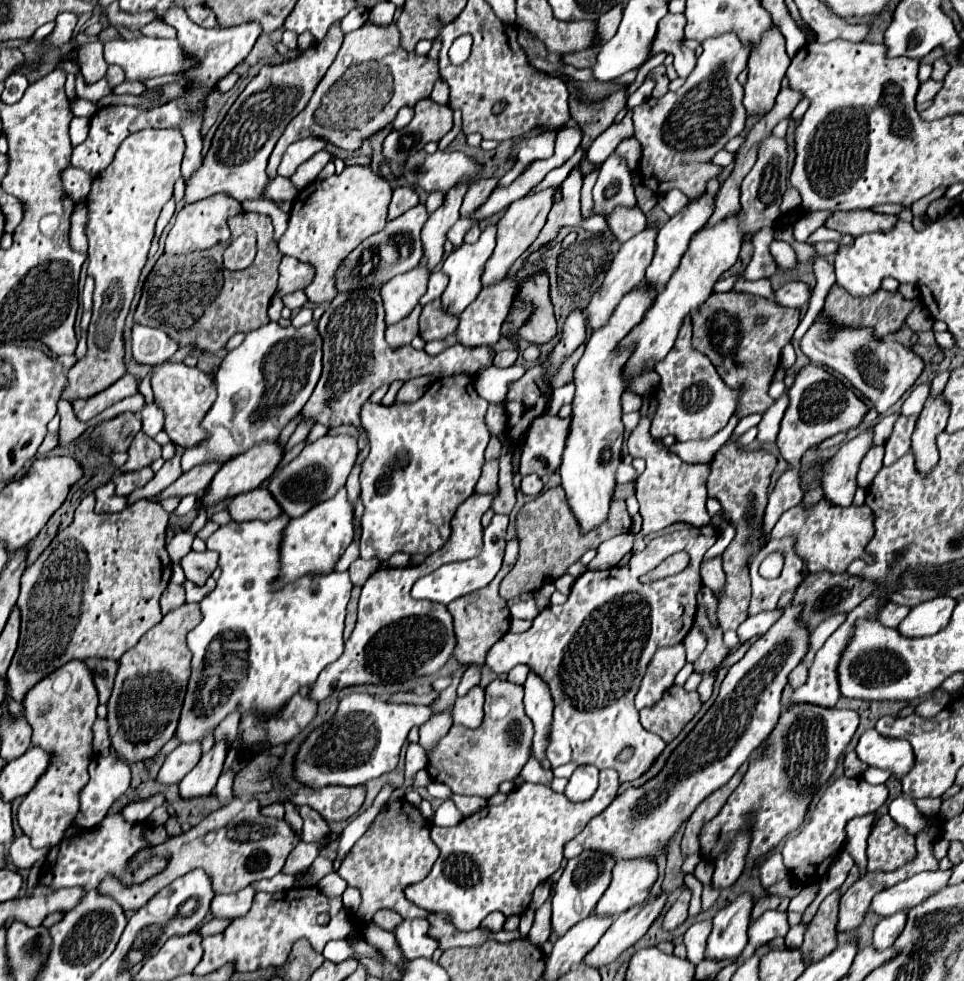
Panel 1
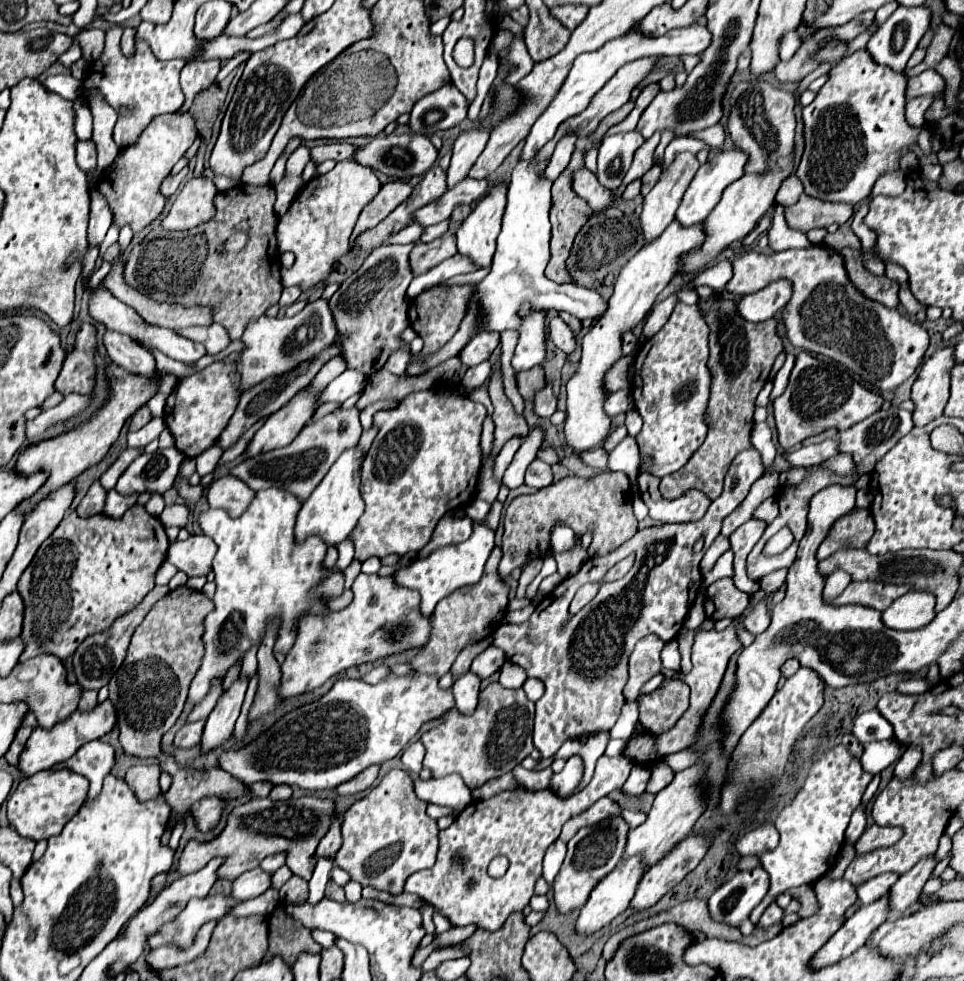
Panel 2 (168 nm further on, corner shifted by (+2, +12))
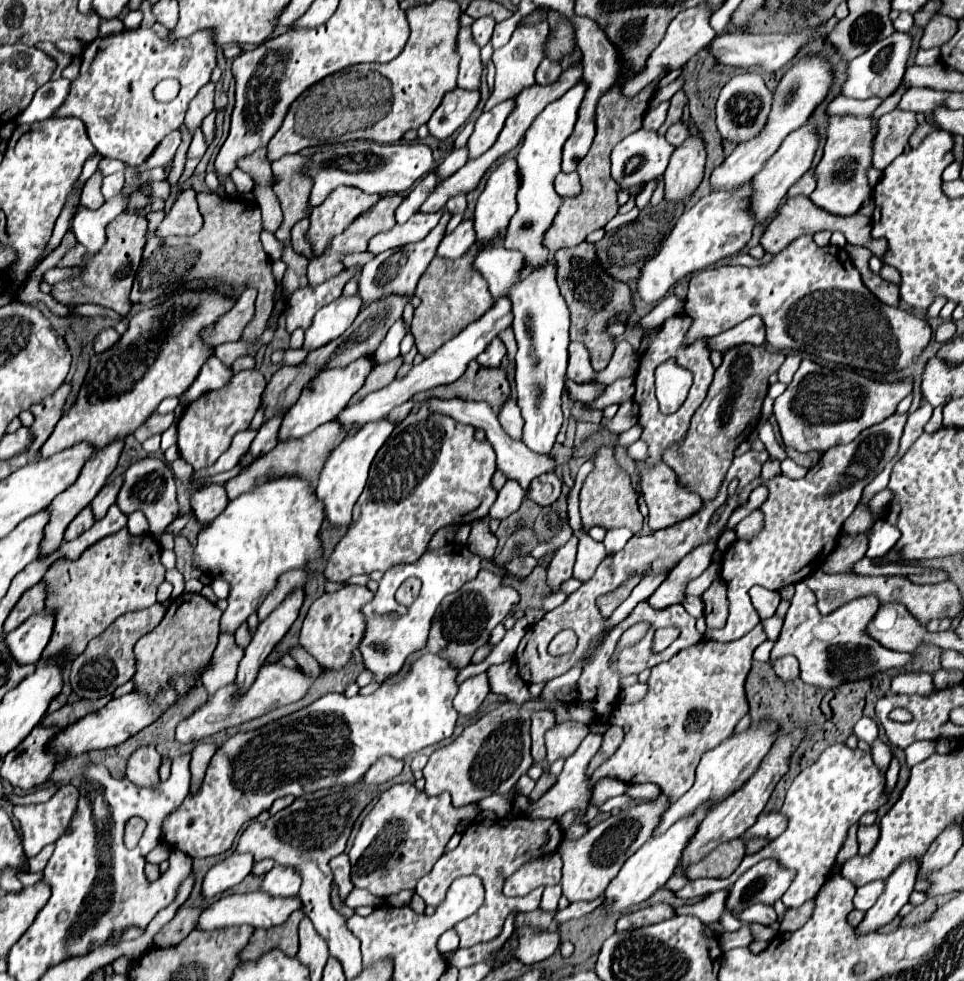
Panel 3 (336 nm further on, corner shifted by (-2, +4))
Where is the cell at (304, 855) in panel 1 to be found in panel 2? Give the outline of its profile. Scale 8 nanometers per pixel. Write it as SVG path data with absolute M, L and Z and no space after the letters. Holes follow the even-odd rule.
M276 853L276 855L268 855L264 861L262 861L262 869L264 871L268 871L268 873L274 873L274 871L278 871L282 865L284 865L284 861L286 861L286 853Z

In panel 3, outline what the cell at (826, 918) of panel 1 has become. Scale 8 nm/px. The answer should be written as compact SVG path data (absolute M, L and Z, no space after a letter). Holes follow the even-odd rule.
M854 823L854 827L850 827L848 835L846 835L846 843L842 845L842 851L838 853L838 863L842 865L846 859L854 857L858 853L858 843L856 843L856 829L858 829L858 823Z

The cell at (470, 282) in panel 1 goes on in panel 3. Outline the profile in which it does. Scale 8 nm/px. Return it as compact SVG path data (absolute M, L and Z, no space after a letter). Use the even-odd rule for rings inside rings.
M516 159L502 161L490 173L486 187L476 203L474 229L478 239L492 243L492 239L508 227L516 211L518 187L520 187L520 179L518 179Z

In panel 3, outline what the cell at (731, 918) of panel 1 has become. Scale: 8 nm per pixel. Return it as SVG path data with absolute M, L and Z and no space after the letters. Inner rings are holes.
M764 859L762 863L756 863L746 873L742 873L740 879L732 885L726 907L728 911L736 913L750 903L774 905L774 901L786 893L786 887L790 887L792 877L794 871L778 867L774 859Z

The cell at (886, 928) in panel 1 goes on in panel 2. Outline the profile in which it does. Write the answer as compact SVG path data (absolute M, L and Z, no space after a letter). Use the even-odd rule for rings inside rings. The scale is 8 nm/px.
M928 857L914 865L908 873L900 875L900 879L890 889L890 911L904 915L906 909L910 909L910 905L920 899L922 887L930 879L936 863L938 861L934 857Z

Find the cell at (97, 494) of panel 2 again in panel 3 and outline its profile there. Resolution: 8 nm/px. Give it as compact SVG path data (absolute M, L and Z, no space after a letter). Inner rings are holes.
M86 507L86 509L80 511L80 515L76 515L74 521L66 527L66 531L64 531L64 541L72 541L72 539L76 539L76 537L82 535L92 523L94 523L92 511L90 511L90 507Z

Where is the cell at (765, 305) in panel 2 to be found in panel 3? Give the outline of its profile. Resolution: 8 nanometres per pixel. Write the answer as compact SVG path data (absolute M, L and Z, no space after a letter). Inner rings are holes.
M758 315L738 323L736 327L732 327L730 331L724 331L722 335L716 335L714 339L708 341L708 351L718 351L718 353L726 353L730 347L738 347L738 345L762 345L764 343L764 323Z

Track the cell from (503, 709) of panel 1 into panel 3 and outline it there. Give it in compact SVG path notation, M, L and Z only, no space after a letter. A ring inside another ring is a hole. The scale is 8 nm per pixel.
M504 703L498 709L490 711L488 715L480 717L474 725L466 727L464 733L450 743L448 747L442 747L430 755L430 761L424 767L424 779L426 779L426 793L428 795L438 795L448 791L452 795L454 807L464 807L466 803L476 803L492 793L504 795L508 793L516 781L530 769L532 765L532 755L530 755L530 717L538 709L538 703Z

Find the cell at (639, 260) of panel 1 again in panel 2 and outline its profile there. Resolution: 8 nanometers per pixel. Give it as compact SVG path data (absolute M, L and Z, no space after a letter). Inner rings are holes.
M680 153L674 163L662 171L656 187L644 197L644 209L640 215L644 243L658 239L670 221L674 221L682 195L696 175L698 167L698 159L692 153Z

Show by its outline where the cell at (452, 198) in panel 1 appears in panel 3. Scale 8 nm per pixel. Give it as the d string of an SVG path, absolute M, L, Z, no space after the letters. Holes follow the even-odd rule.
M506 99L478 117L476 129L474 129L472 137L468 139L468 157L470 159L482 155L488 147L494 145L510 111L514 111L514 99Z

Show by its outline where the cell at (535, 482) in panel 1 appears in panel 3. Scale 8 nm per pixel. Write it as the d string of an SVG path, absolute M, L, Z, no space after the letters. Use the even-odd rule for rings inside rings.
M544 473L544 475L536 477L536 479L530 483L530 487L532 487L530 499L532 499L534 503L538 503L538 505L552 505L552 503L556 501L556 497L558 497L558 493L552 491L552 487L558 489L558 485L560 485L560 483L558 483L558 477L556 477L554 473Z

